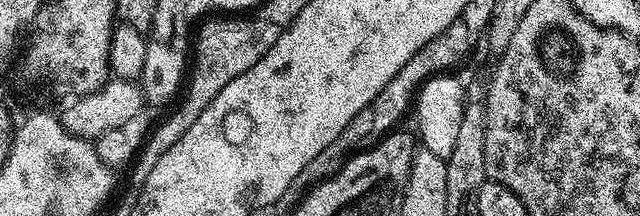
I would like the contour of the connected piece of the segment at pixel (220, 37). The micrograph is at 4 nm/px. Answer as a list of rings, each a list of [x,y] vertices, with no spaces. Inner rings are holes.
[[[231,16],[222,18],[223,20],[211,20],[202,26],[197,38],[197,44],[195,46],[194,43],[193,46],[191,67],[187,76],[184,94],[180,99],[180,102],[182,102],[177,110],[163,124],[158,126],[156,131],[154,129],[150,133],[136,162],[132,165],[131,170],[133,170],[133,172],[129,175],[127,184],[134,185],[139,190],[142,189],[145,178],[149,176],[150,171],[153,170],[153,166],[157,166],[158,159],[169,150],[169,147],[177,142],[178,138],[181,138],[182,134],[185,134],[185,131],[189,130],[190,126],[193,126],[193,122],[200,117],[201,110],[205,110],[205,108],[209,106],[209,102],[211,102],[233,78],[237,78],[238,74],[243,74],[245,70],[249,70],[251,66],[256,65],[257,62],[269,52],[269,47],[277,42],[277,38],[280,37],[283,31],[276,23],[269,22],[261,16],[256,16],[256,18],[251,20],[235,20],[239,18]]]

